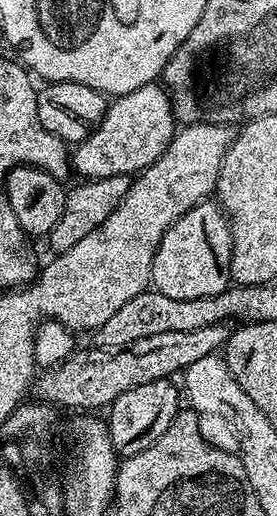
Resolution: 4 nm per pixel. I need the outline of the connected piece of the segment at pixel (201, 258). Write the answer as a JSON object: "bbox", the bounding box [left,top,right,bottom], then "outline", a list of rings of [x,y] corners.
{"bbox":[150,201,233,301],"outline":[[[214,201],[197,203],[170,226],[168,233],[164,233],[152,261],[150,282],[153,290],[164,293],[164,297],[176,297],[180,301],[218,295],[232,283],[232,247],[233,237],[225,211]]]}

